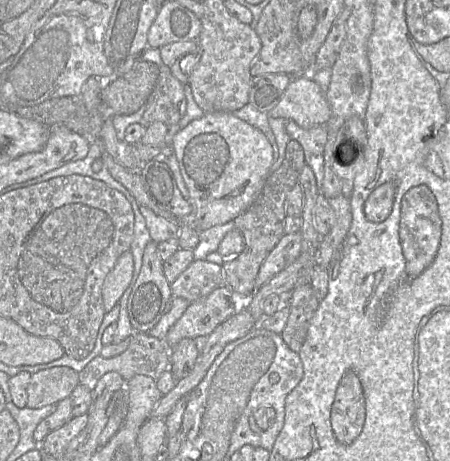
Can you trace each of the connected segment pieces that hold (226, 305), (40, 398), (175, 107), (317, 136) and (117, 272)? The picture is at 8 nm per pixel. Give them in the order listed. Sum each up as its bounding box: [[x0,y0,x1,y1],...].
[[165,286,246,347],[27,366,79,409],[140,64,187,128],[286,121,328,190],[102,250,133,313]]

